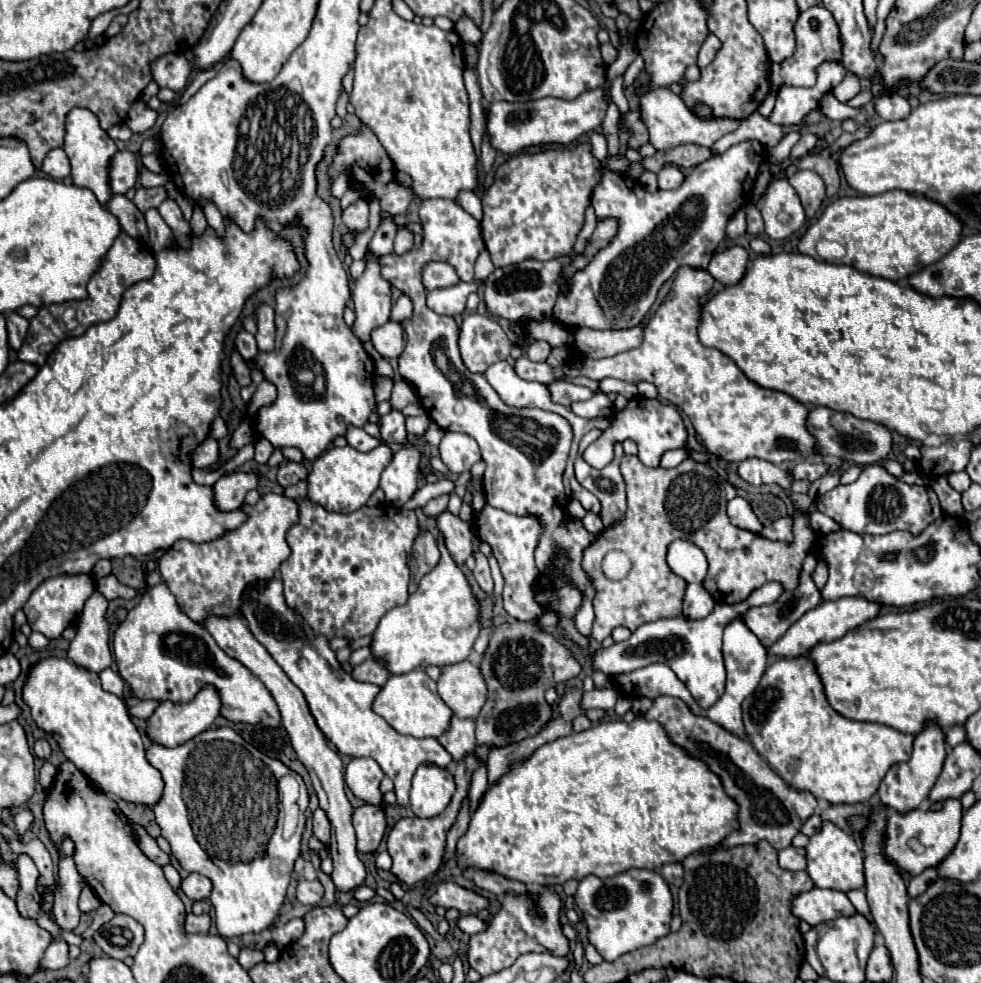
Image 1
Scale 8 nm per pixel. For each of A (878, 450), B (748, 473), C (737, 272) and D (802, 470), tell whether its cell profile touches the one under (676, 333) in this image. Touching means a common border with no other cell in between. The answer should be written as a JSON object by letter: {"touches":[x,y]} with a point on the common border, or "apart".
{"A":{"touches":[811,432]},"B":{"touches":[764,460]},"C":{"touches":[711,274]},"D":{"touches":[803,460]}}

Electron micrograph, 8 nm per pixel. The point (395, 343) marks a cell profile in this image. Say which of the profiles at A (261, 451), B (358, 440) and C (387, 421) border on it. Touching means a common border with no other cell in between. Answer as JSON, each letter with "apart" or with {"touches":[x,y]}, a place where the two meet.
{"A":"apart","B":"apart","C":"apart"}

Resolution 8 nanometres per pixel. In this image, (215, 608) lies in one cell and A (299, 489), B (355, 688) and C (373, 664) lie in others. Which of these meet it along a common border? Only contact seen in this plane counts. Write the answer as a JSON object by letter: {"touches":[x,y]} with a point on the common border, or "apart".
{"A":{"touches":[289,497]},"B":{"touches":[246,587]},"C":"apart"}

